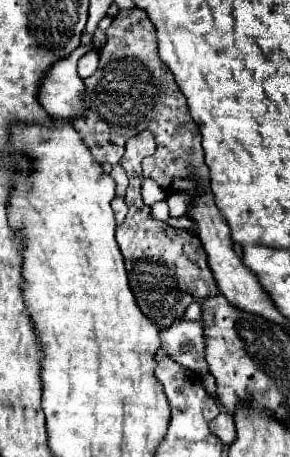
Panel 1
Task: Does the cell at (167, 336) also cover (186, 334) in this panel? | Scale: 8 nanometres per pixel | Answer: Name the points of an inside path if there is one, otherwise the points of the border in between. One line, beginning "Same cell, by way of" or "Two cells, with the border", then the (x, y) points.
Same cell, by way of (186, 329)

